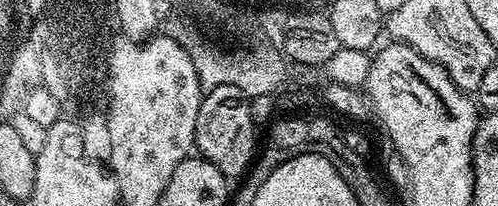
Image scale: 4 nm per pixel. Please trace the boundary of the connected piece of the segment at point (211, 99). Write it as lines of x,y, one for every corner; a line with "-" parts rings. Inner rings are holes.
220,85
208,90
201,98
199,119
195,119
196,152
206,157
223,175
230,179
241,179
248,173
255,156
250,152
252,144
252,125
249,124
250,98
239,87

